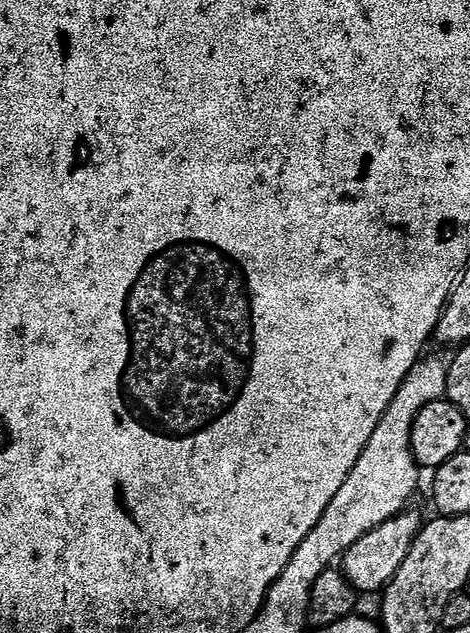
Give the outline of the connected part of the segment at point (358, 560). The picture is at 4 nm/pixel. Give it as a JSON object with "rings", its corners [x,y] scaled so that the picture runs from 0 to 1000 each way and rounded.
{"rings":[[[870,801],[838,820],[796,833],[796,839],[770,845],[770,852],[762,852],[753,864],[732,869],[728,904],[732,913],[755,927],[760,938],[815,938],[819,927],[838,915],[838,908],[847,908],[847,896],[855,896],[864,877],[872,877],[872,864],[881,864],[881,852],[904,828],[904,818],[894,818],[885,801]]]}

